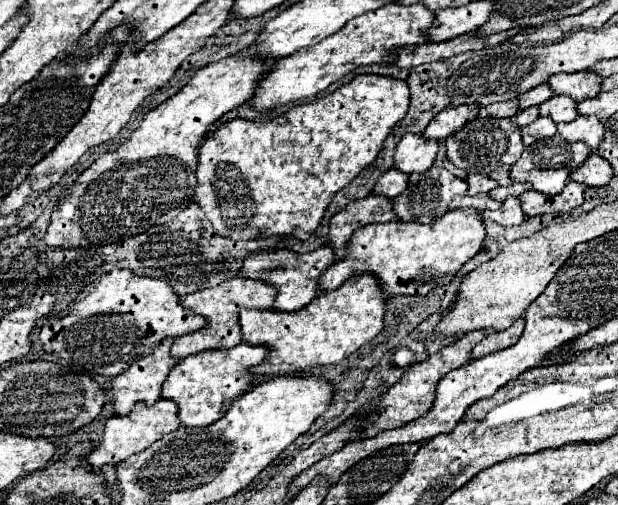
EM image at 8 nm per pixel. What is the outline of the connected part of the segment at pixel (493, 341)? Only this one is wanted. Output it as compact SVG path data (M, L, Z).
M521 316L521 318L515 320L513 326L509 326L507 330L503 330L503 332L493 332L493 334L489 334L485 340L481 340L481 342L473 348L473 356L475 356L475 358L483 358L485 354L491 354L491 352L509 348L511 344L515 344L515 342L521 338L523 328L525 328L525 318Z

